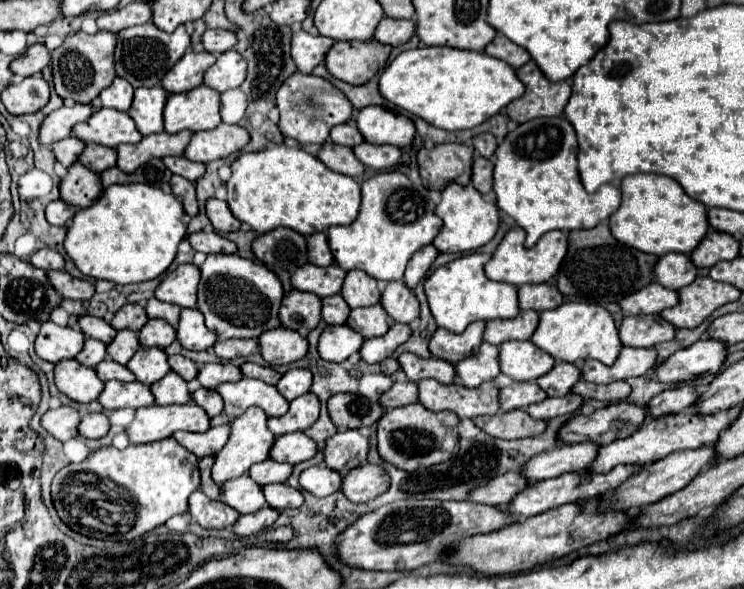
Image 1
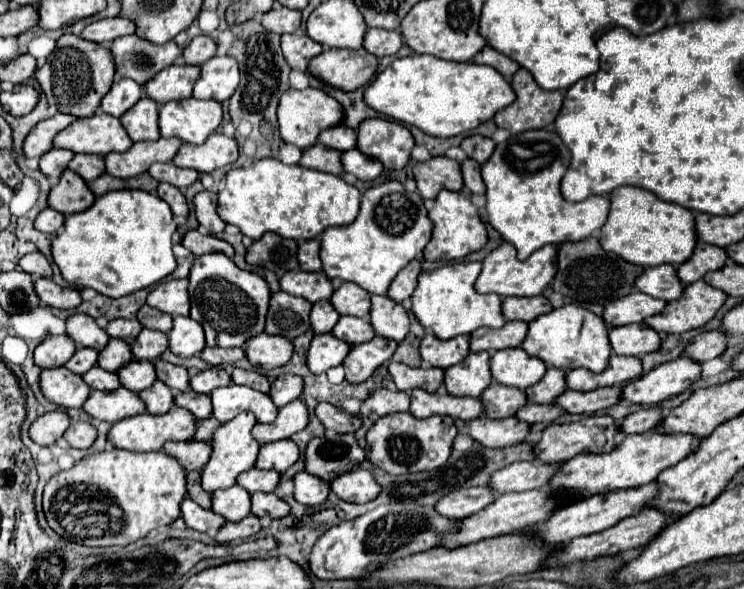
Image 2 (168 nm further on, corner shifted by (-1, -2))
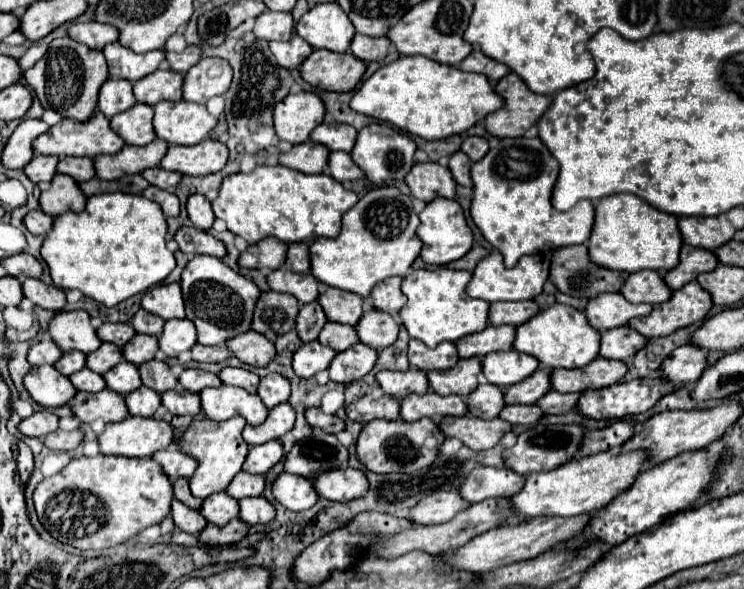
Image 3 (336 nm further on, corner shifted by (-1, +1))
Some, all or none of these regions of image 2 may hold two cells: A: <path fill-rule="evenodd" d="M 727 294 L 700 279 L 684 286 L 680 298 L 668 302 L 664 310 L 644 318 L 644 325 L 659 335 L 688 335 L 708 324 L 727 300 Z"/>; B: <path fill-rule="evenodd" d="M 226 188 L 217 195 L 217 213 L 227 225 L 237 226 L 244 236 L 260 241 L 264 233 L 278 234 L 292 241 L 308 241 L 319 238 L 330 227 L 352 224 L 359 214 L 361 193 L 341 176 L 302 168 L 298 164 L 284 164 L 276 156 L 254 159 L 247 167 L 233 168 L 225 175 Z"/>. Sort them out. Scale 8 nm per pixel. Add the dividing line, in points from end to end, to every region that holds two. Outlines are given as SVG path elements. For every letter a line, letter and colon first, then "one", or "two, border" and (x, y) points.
A: one
B: one

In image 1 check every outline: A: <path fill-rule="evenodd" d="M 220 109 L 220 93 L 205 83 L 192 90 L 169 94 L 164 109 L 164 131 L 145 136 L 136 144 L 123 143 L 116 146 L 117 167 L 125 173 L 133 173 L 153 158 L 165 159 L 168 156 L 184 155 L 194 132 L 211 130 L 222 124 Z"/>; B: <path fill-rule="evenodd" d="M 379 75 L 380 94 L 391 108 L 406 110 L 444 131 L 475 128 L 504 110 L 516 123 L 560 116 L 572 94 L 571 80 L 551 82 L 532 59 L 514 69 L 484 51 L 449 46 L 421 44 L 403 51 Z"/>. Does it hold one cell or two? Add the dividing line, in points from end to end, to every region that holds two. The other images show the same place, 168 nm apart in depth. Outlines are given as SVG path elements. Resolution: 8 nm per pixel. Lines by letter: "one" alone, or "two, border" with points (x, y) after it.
A: two, border (164, 131), (174, 133), (183, 129), (189, 129), (193, 133)
B: two, border (516, 69), (516, 75), (525, 88), (522, 94), (513, 99), (505, 109)

